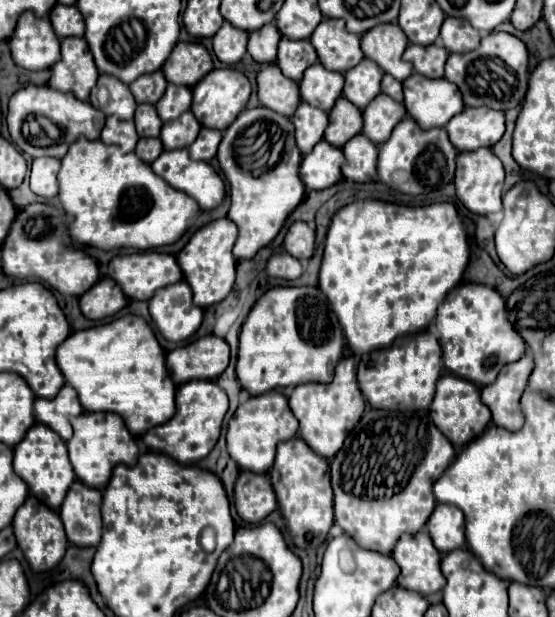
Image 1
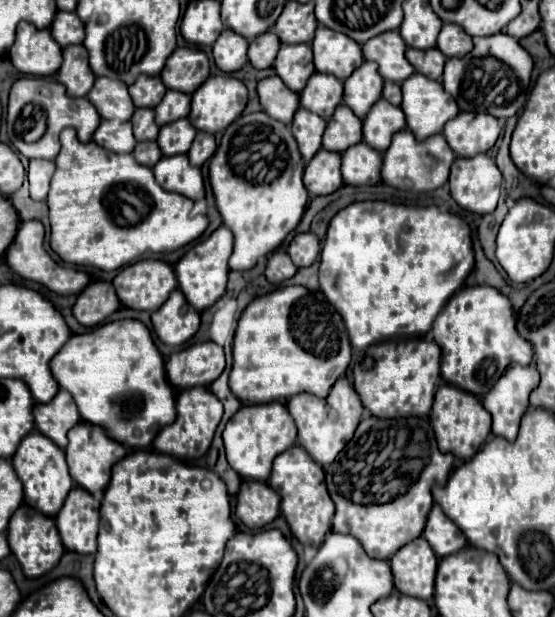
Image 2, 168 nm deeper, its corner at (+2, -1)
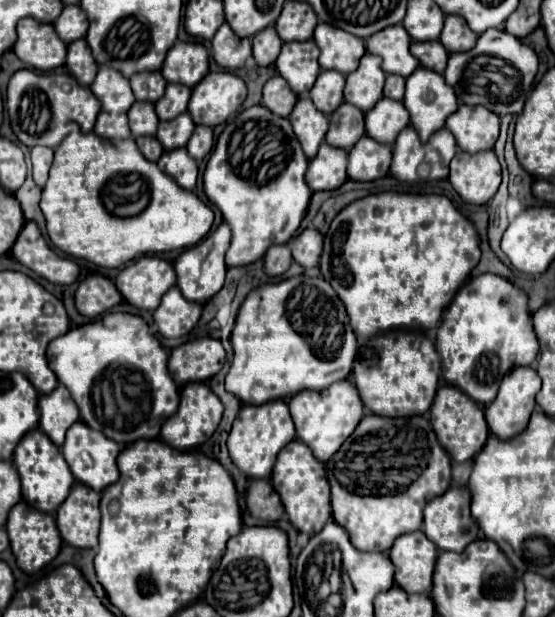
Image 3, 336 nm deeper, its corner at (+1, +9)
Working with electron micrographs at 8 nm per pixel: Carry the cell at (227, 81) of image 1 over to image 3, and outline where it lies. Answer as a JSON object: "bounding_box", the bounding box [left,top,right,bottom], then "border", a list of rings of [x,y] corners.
{"bounding_box":[189,72,247,126],"border":[[[209,72],[193,88],[189,108],[195,124],[217,126],[229,118],[247,98],[245,82],[231,72]]]}

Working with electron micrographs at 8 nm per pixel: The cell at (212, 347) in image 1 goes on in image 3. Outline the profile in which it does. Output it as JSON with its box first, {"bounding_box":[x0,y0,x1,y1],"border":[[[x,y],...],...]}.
{"bounding_box":[169,338,225,386],"border":[[[197,338],[173,348],[169,372],[179,386],[187,382],[207,382],[225,362],[225,348],[217,338]]]}

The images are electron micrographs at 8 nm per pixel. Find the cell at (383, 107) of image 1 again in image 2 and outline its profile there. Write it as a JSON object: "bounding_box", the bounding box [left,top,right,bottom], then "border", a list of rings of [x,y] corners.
{"bounding_box":[364,98,406,152],"border":[[[380,98],[364,118],[364,142],[378,152],[386,152],[392,136],[404,128],[406,118],[402,108]]]}

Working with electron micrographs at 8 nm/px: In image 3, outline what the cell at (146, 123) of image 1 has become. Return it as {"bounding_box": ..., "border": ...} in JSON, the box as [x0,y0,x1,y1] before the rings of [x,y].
{"bounding_box":[127,102,159,138],"border":[[[135,102],[127,114],[129,114],[129,128],[131,128],[133,138],[155,134],[159,118],[151,102]]]}

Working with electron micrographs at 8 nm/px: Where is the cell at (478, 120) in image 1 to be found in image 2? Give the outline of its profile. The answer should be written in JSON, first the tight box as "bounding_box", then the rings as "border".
{"bounding_box":[444,112,500,158],"border":[[[462,112],[444,126],[444,136],[456,156],[470,158],[480,152],[488,152],[496,144],[500,124],[490,114]]]}

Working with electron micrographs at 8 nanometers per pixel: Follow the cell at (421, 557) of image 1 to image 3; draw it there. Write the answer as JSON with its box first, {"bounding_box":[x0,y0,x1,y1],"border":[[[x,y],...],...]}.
{"bounding_box":[389,530,437,594],"border":[[[421,530],[401,534],[389,552],[395,566],[397,586],[401,586],[409,594],[429,592],[433,586],[437,552],[437,546]]]}

